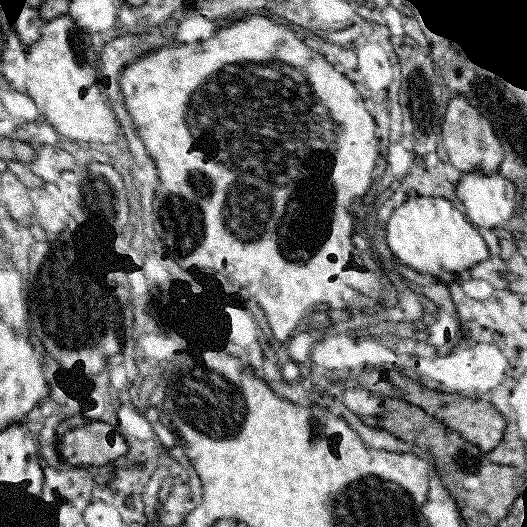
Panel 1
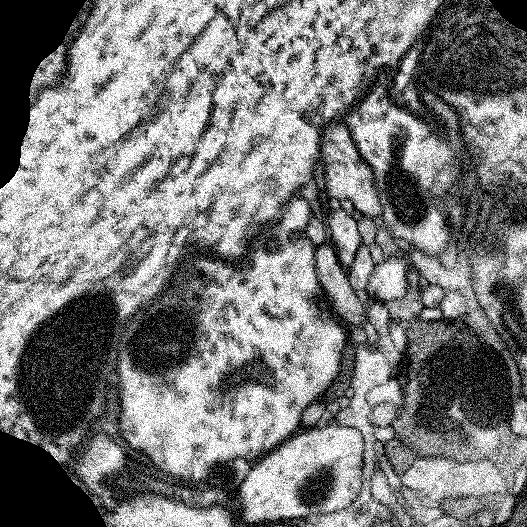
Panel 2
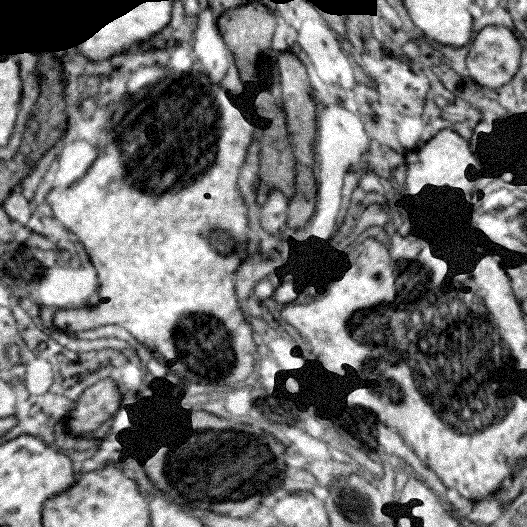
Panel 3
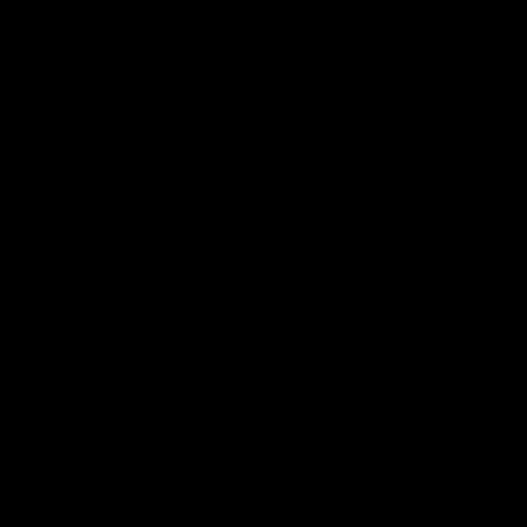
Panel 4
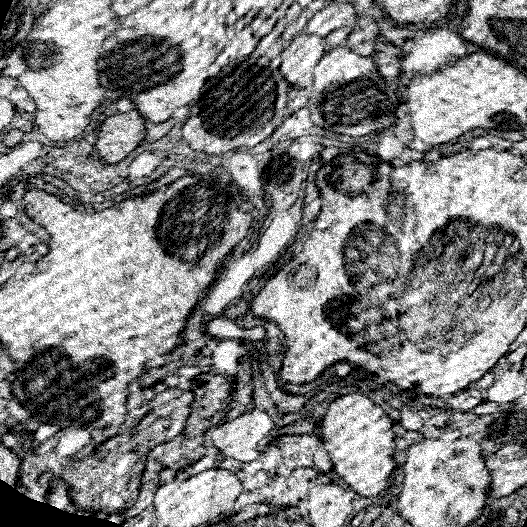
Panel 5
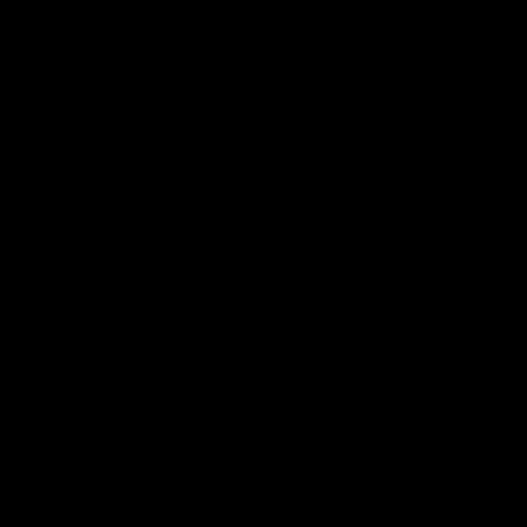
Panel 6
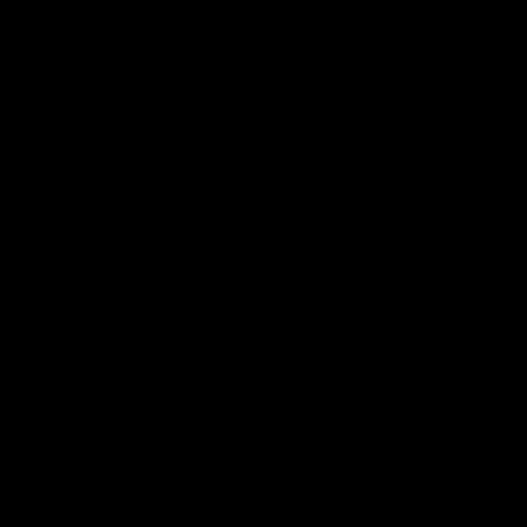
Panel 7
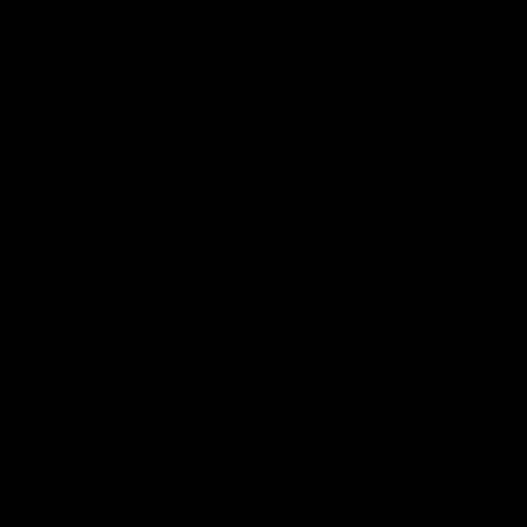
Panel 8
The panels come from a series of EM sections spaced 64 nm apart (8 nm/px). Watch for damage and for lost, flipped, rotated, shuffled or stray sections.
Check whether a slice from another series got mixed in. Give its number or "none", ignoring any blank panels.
2

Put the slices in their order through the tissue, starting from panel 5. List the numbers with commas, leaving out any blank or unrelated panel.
5, 1, 3

